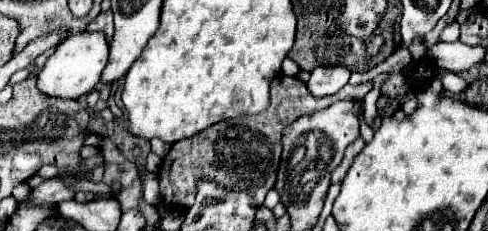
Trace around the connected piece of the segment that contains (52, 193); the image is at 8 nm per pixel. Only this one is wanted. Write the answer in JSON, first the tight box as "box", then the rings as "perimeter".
{"box":[29,177,75,207],"perimeter":[[[59,177],[55,179],[49,179],[45,183],[41,183],[39,187],[35,187],[29,195],[29,203],[35,205],[35,207],[45,207],[45,205],[55,205],[59,201],[65,201],[65,199],[73,199],[75,193],[63,185],[63,181],[59,181]]]}

